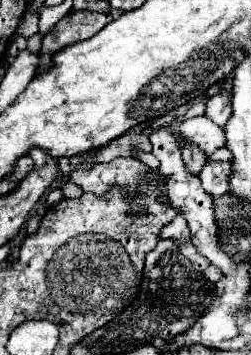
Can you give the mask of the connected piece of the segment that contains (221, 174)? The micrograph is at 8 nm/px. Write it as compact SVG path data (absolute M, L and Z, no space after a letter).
M207 162L199 172L199 180L205 192L209 192L211 196L223 196L225 192L229 192L227 178L229 178L229 162Z

